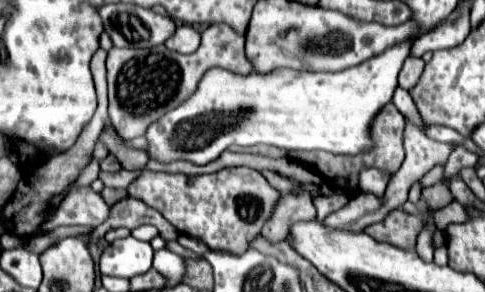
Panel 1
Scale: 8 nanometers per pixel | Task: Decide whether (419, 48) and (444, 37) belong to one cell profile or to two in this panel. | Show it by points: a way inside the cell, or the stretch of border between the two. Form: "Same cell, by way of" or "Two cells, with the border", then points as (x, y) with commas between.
Same cell, by way of (423, 45)

